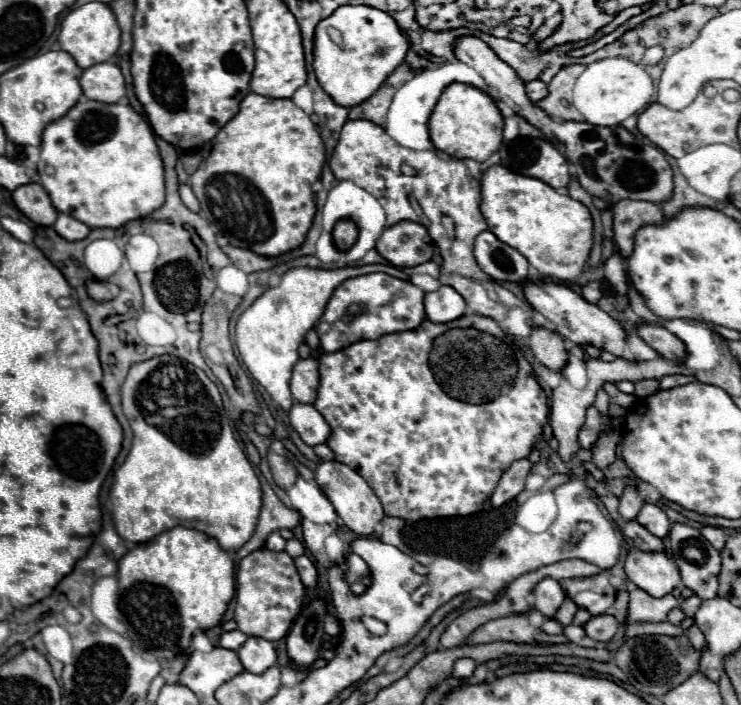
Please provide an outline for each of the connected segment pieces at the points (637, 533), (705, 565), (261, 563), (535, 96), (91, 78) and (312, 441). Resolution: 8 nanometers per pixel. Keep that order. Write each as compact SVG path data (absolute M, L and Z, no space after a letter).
M636 520L626 522L622 528L624 540L630 548L636 550L664 550L664 542L656 536L652 536L644 526L640 526Z
M674 524L668 540L672 558L680 568L684 584L702 600L716 598L720 554L710 546L700 530L686 524Z
M268 548L254 550L240 562L236 580L238 590L234 620L238 630L246 636L264 638L270 642L284 638L304 602L304 584L300 582L294 558L288 552L272 552Z
M532 80L532 82L526 84L526 94L530 96L532 102L538 102L548 94L548 86L544 82L540 82L540 80Z
M112 62L90 66L80 76L80 86L86 98L96 102L120 102L126 94L124 76L120 68Z
M294 404L288 412L292 428L300 434L304 444L316 446L326 442L330 436L330 426L326 424L324 416L312 404Z

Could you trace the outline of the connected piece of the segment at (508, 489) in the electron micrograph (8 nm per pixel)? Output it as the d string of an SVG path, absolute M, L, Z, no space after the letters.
M524 458L524 460L516 460L500 478L492 498L490 498L490 504L494 508L500 508L502 504L514 500L522 490L524 490L524 482L526 482L526 476L530 474L530 468L532 464Z

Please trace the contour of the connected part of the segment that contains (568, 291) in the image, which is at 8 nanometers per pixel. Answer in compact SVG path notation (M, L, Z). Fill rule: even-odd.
M542 280L542 282L526 282L524 284L524 294L530 302L530 306L534 310L538 310L540 314L544 314L554 326L556 326L556 332L572 342L576 342L578 346L586 346L586 344L592 344L600 350L606 350L618 358L624 358L628 362L638 362L640 358L628 348L626 344L626 332L624 328L612 318L608 316L604 310L600 310L598 306L586 302L574 288L566 286L566 284L556 284L556 282L548 282Z

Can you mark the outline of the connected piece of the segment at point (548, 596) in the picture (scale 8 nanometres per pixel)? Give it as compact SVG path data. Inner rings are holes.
M552 578L542 580L540 584L536 584L534 588L534 608L546 616L546 618L554 618L554 614L558 612L558 608L564 602L564 592L560 588L560 584Z

